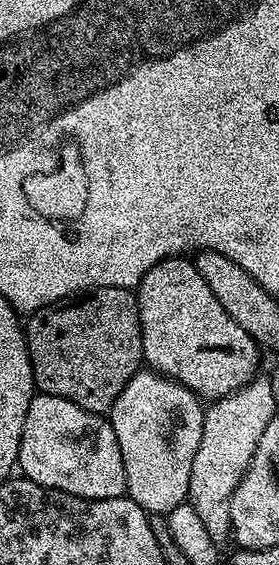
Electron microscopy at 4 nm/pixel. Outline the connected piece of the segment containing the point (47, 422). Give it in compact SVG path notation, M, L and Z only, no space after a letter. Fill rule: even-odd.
M36 394L29 402L29 414L25 414L25 430L21 434L21 446L17 468L22 479L37 482L42 488L52 488L65 494L80 496L83 500L96 500L105 495L103 488L103 464L122 465L121 446L117 446L117 434L113 434L110 419L86 412L81 406L65 398Z

